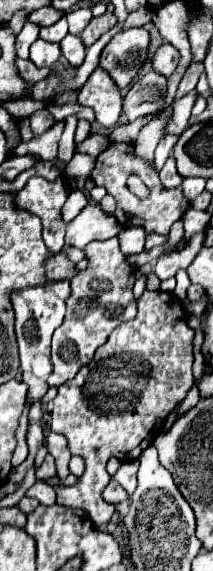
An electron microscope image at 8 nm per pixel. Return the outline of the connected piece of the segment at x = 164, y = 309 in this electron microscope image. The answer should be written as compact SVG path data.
M146 289L138 297L136 319L122 323L108 337L108 341L96 351L94 359L88 365L84 365L74 379L70 379L58 387L58 395L54 399L54 411L50 415L50 427L52 427L52 431L66 435L70 453L82 457L86 463L86 469L78 477L74 487L56 487L56 503L58 505L86 511L96 527L104 527L110 521L110 517L114 513L114 505L110 505L102 499L102 491L110 481L106 463L110 457L116 457L120 461L138 459L140 453L148 445L152 445L152 441L160 435L162 423L170 415L170 411L180 401L184 401L186 393L194 385L192 341L194 341L194 331L186 325L186 311L184 311L182 301L172 293Z

